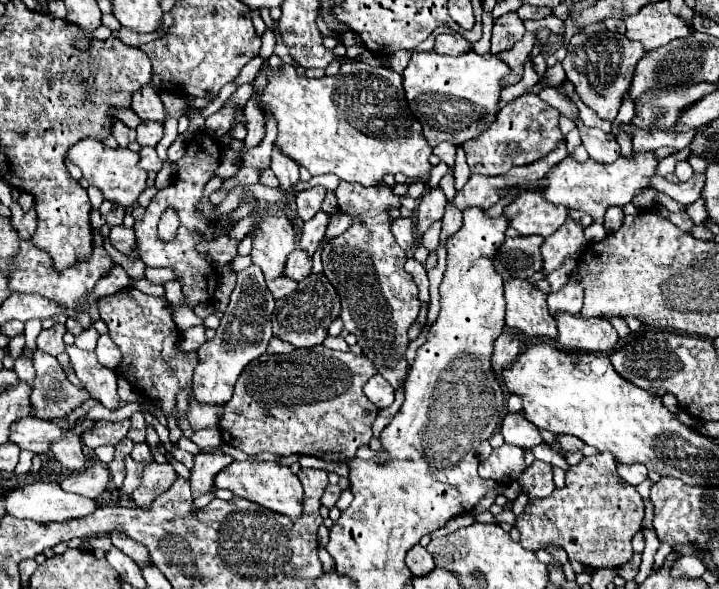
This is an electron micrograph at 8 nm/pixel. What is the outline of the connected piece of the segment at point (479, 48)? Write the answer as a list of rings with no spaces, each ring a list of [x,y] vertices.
[[[493,19],[493,21],[487,21],[487,27],[489,27],[489,29],[487,29],[487,33],[485,33],[485,31],[483,31],[483,26],[482,26],[482,32],[483,32],[482,37],[478,42],[473,44],[473,50],[476,53],[478,53],[484,57],[490,57],[492,55],[490,52],[490,42],[489,42],[489,40],[486,39],[486,37],[491,36],[493,25],[494,25],[494,19]]]

